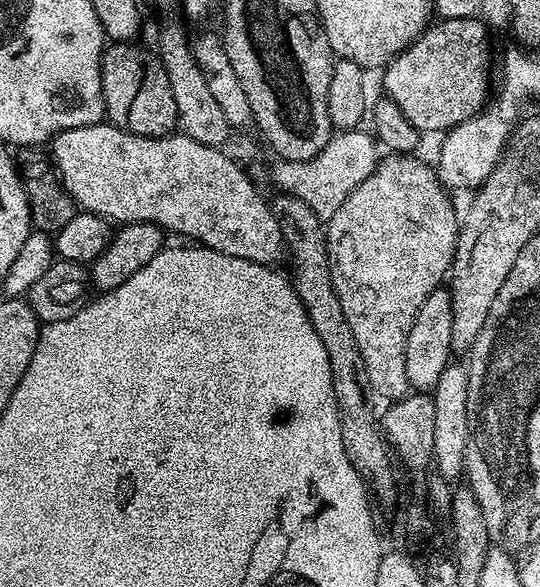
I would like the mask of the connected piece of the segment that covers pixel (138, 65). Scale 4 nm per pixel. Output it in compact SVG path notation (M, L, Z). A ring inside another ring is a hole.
M109 44L101 56L101 98L105 102L108 121L129 133L145 134L159 138L171 135L178 129L175 99L171 83L160 58L151 49L144 50L138 44Z

